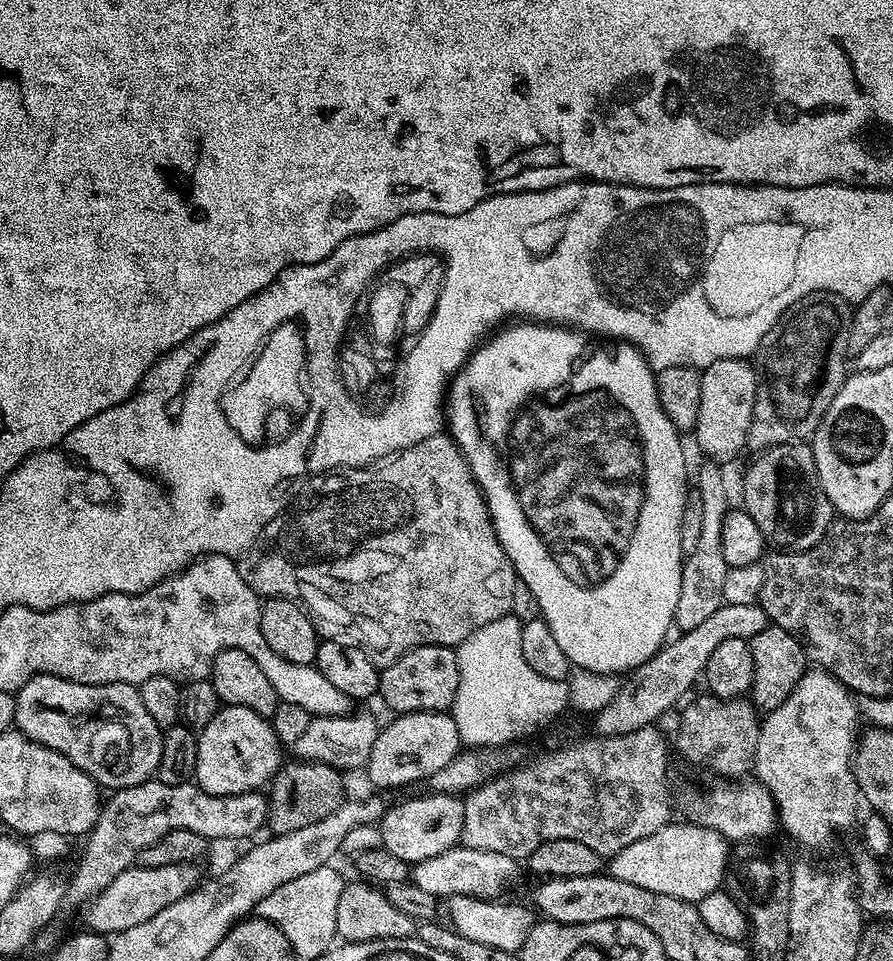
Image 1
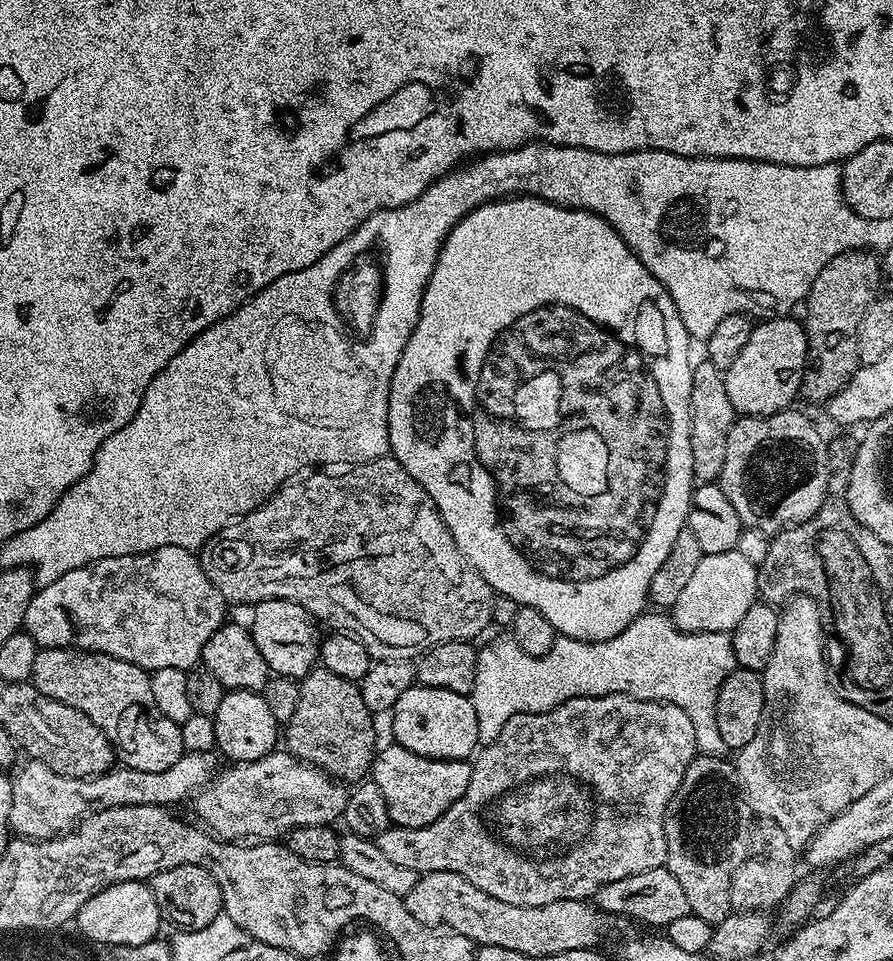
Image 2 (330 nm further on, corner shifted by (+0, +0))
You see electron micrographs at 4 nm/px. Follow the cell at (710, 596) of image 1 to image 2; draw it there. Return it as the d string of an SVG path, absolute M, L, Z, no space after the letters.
M704 358L692 365L692 389L690 390L692 425L690 426L690 454L692 455L692 474L700 482L719 481L722 462L726 462L726 434L738 419L730 397L726 394L723 372L718 371L708 359Z

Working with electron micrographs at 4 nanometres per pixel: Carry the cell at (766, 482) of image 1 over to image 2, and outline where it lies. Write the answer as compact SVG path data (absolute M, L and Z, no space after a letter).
M797 410L775 412L769 416L740 416L726 434L726 462L722 462L719 486L738 510L744 528L775 534L805 524L824 504L827 496L828 443L823 434Z

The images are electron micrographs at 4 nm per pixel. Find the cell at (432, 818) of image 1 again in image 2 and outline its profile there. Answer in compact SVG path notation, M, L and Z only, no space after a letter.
M388 742L377 751L370 773L378 790L382 790L382 798L386 798L386 810L390 810L390 818L397 828L421 828L442 818L442 814L466 794L471 777L472 764L468 760L426 758L395 742Z

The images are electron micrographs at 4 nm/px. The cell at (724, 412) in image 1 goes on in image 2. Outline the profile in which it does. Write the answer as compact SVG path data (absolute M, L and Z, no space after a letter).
M791 315L764 318L753 327L746 346L734 358L734 363L723 372L726 382L726 394L730 397L730 406L740 416L769 416L793 407L792 399L800 396L800 383L804 377L804 366L808 362L808 335L804 333L803 323L799 319L791 320Z

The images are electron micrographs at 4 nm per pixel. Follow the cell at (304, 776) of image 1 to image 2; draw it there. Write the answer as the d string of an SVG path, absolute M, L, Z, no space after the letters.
M317 666L299 681L300 697L298 706L294 709L294 718L283 729L282 740L286 743L287 751L303 760L306 764L312 764L316 768L327 772L329 776L335 776L341 782L360 782L371 773L372 761L376 759L378 743L376 744L376 724L374 713L362 702L362 694L357 681L338 678L338 674L330 674L322 666Z

